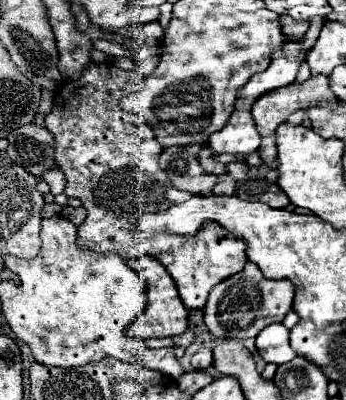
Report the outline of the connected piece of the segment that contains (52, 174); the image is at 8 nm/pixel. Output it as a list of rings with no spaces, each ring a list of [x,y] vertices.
[[[55,165],[55,167],[47,169],[47,171],[41,175],[41,179],[51,187],[51,193],[53,193],[53,195],[63,193],[65,183],[67,183],[67,179],[65,179],[65,175],[63,175],[63,171],[61,171],[61,167],[59,167],[59,165]]]

